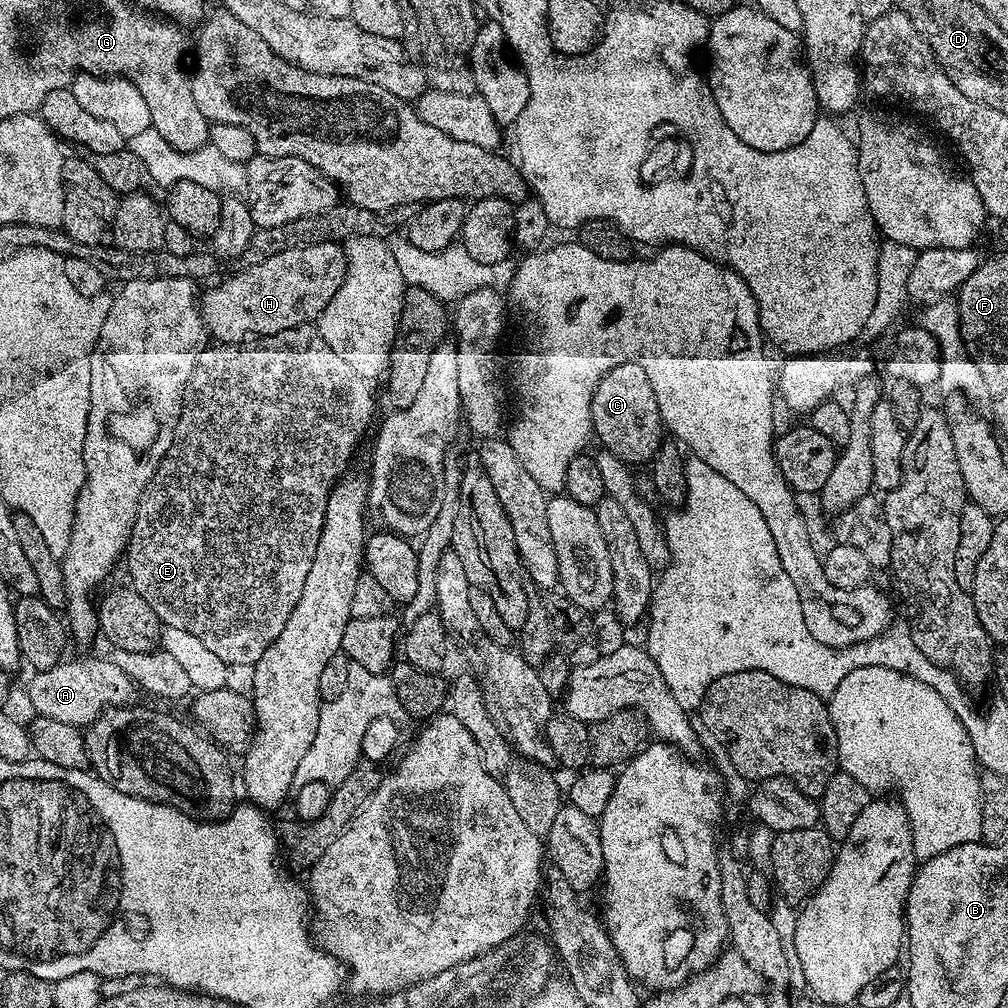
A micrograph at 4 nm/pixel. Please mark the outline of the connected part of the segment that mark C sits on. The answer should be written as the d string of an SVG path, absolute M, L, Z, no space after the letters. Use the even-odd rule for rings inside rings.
M622 362L598 382L592 395L592 431L595 439L604 443L603 451L622 458L629 466L647 465L654 458L662 442L662 421L650 374L642 366Z

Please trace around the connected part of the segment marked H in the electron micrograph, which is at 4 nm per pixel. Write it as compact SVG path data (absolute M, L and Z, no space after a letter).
M339 243L311 244L310 246L294 246L290 250L282 250L278 254L270 254L270 258L260 260L257 264L241 267L241 272L233 274L229 280L216 284L208 293L199 297L200 317L204 319L204 327L213 341L221 344L238 344L249 338L259 338L278 334L282 330L299 328L315 321L320 313L334 298L346 278L346 258L344 249Z

